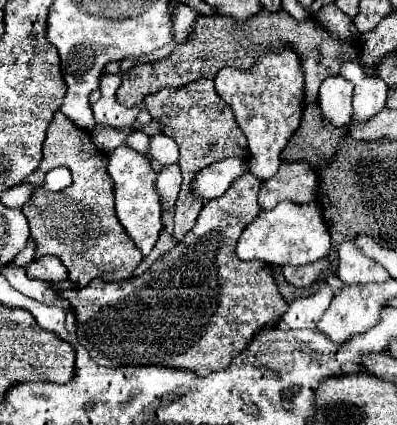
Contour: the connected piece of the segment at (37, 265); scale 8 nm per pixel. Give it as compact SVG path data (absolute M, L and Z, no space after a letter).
M55 257L35 259L25 267L25 271L31 279L39 279L39 281L47 281L47 283L59 283L59 281L67 279L65 267Z

